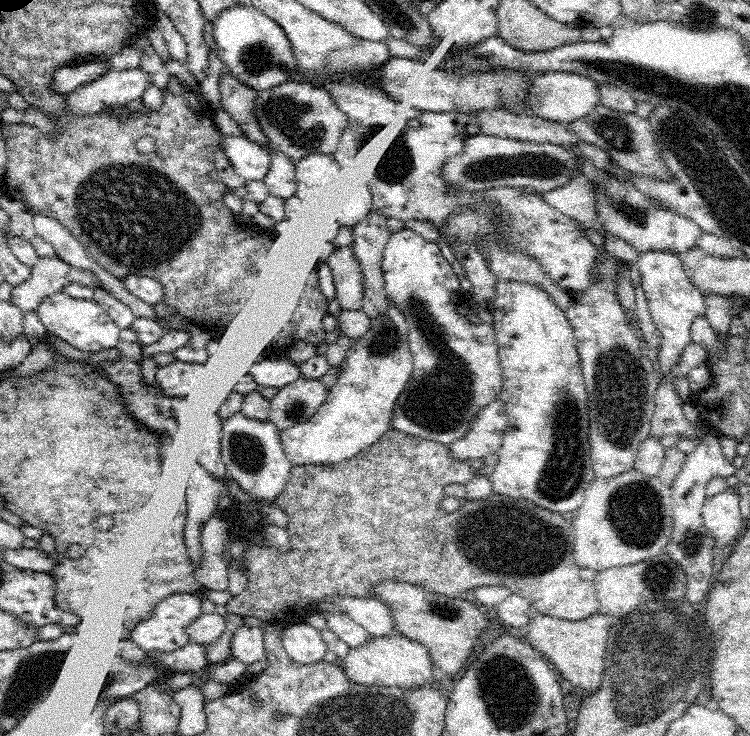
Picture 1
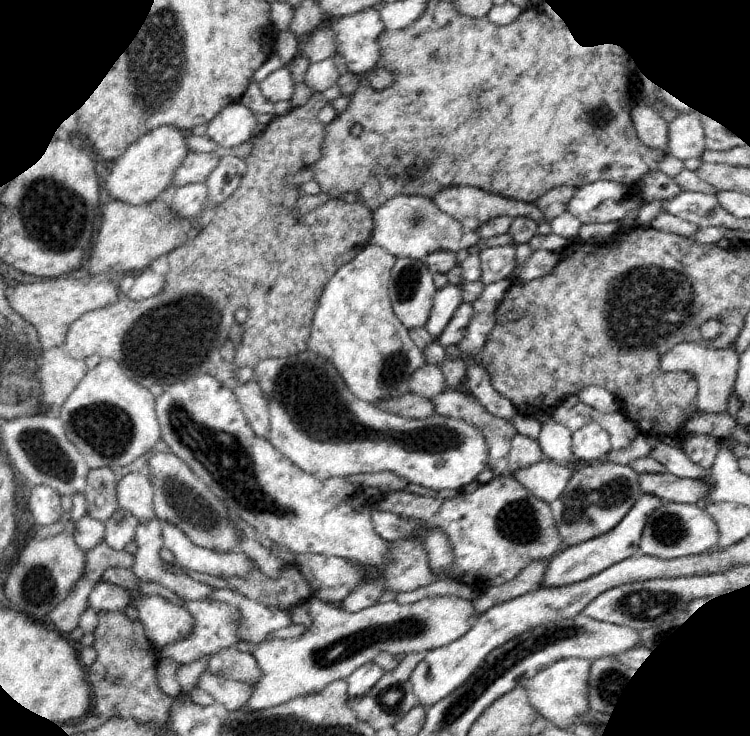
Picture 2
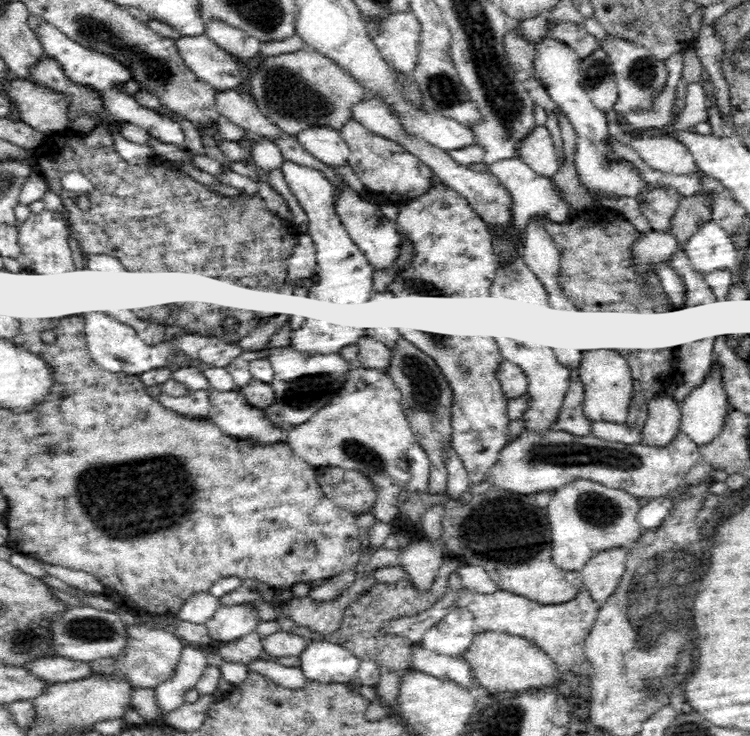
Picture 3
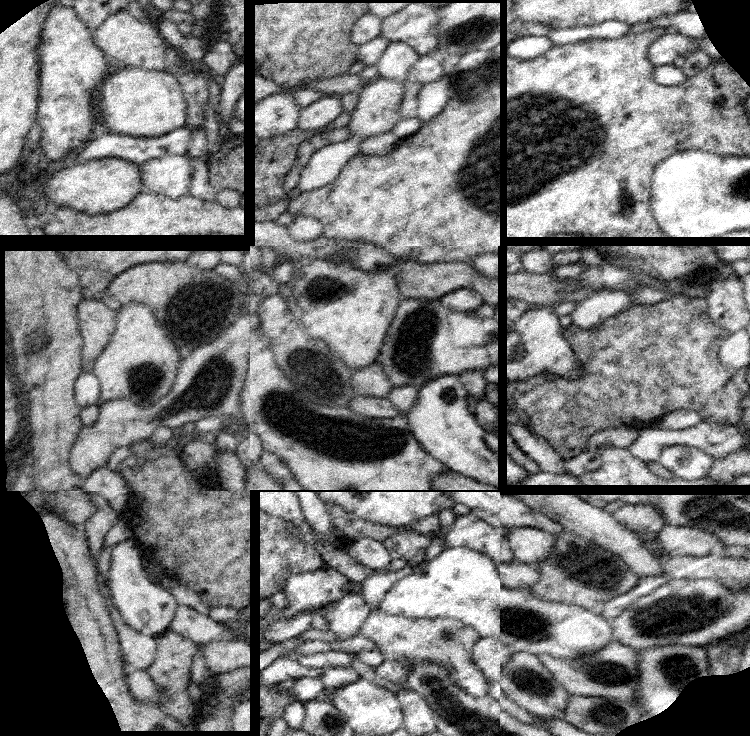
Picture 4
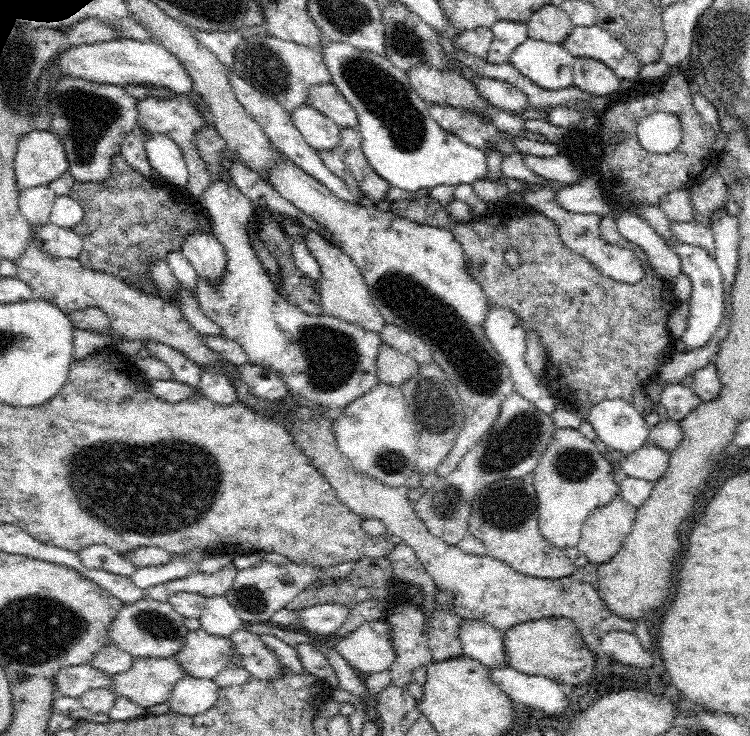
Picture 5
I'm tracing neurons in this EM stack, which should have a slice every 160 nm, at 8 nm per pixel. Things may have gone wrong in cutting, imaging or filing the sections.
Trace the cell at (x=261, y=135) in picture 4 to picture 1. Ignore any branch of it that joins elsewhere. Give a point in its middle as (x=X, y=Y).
(x=303, y=642)

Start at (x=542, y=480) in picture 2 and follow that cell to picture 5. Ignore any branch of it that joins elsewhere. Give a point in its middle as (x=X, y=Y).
(x=318, y=131)

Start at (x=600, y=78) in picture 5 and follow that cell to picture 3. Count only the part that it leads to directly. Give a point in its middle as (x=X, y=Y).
(x=597, y=78)

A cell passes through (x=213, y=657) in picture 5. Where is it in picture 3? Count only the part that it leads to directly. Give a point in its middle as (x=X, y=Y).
(x=152, y=656)

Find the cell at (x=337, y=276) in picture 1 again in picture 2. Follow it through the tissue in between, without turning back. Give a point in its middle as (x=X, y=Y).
(x=497, y=433)

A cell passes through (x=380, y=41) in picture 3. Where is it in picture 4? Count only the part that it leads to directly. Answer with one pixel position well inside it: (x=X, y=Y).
(x=492, y=656)

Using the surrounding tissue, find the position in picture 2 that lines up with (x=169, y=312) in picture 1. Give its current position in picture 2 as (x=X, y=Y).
(x=544, y=265)

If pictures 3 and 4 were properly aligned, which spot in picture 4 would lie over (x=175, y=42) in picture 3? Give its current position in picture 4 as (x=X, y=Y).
(x=702, y=551)

